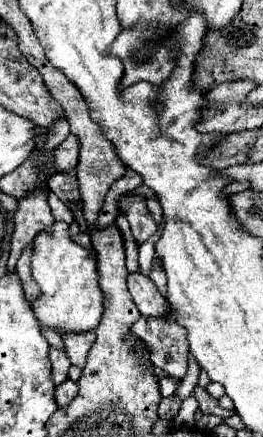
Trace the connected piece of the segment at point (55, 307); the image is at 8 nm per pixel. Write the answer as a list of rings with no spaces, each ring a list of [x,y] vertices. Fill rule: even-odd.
[[[55,221],[49,229],[39,233],[33,243],[31,271],[33,279],[41,287],[41,297],[35,299],[33,311],[41,327],[55,329],[59,333],[83,333],[93,331],[103,315],[105,295],[97,283],[97,263],[93,251],[77,245],[69,235],[65,221]]]

